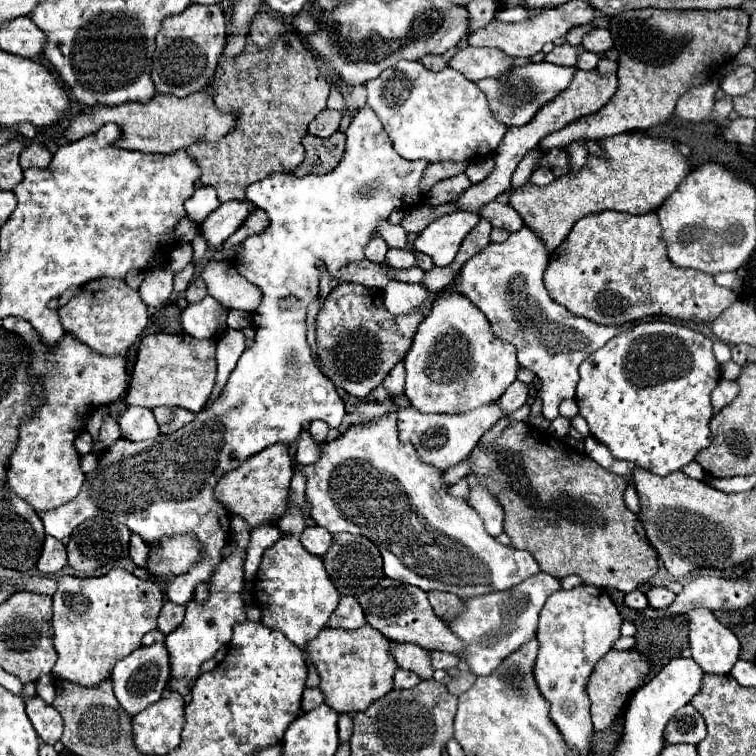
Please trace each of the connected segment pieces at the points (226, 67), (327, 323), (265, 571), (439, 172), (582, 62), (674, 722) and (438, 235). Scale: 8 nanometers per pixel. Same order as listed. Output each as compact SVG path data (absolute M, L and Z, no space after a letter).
M289 32L265 50L249 42L239 58L219 62L211 86L215 86L217 108L239 114L237 128L219 142L191 144L187 154L201 168L199 182L213 186L219 202L245 200L245 188L253 182L273 172L289 174L303 162L305 148L301 140L311 120L325 110L329 82L321 76L299 34Z
M341 282L325 298L315 322L321 364L325 366L327 376L347 394L363 400L379 382L383 382L389 370L403 360L421 322L423 314L419 312L407 316L389 314L383 308L381 290Z
M287 534L265 550L253 580L253 592L255 606L261 610L261 622L267 628L283 632L301 650L305 650L305 644L327 626L329 616L341 598L327 576L323 560L309 554L297 534Z
M445 162L445 164L429 164L429 168L425 170L423 174L423 180L421 180L421 190L427 192L431 190L439 180L443 178L451 178L451 176L457 176L461 172L465 172L469 162L463 162L463 164L455 164L455 162Z
M583 50L583 52L579 54L577 68L581 68L581 70L595 70L595 68L597 68L597 62L599 62L599 56L597 56L597 54L591 54L591 52Z
M687 704L671 716L663 736L667 744L699 744L707 736L707 730L701 714L691 704Z
M467 210L445 214L443 218L433 220L425 228L426 233L422 236L427 236L427 239L414 241L414 248L416 251L431 256L435 266L449 266L455 260L463 238L477 226L479 220L481 218L477 214L467 212Z

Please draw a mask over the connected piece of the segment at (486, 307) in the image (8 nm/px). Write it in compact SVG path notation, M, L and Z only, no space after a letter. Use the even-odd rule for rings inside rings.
M523 226L519 232L513 232L507 242L489 244L483 252L473 256L457 274L453 288L487 316L497 338L517 348L517 362L531 370L541 382L539 398L543 402L543 416L555 420L559 416L559 404L565 398L575 398L579 364L631 324L595 324L551 300L543 286L547 264L549 254L543 240L531 228Z

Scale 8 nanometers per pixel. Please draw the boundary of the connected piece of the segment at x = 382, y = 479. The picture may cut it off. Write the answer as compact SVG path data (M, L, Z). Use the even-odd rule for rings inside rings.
M389 412L381 418L375 418L375 420L369 420L369 422L363 422L363 424L353 424L349 426L339 438L331 440L331 442L323 442L321 444L321 456L315 464L307 464L307 466L301 466L299 462L295 462L295 468L299 472L305 474L307 478L307 484L305 484L305 494L307 494L307 504L309 504L309 510L311 510L311 518L317 526L323 526L327 528L331 534L337 534L337 532L351 532L351 534L363 534L367 536L373 544L377 544L381 556L383 556L383 572L387 578L393 578L393 580L399 580L399 582L405 582L405 584L413 584L425 592L429 590L443 590L443 592L453 592L457 594L459 598L467 600L467 598L473 598L473 596L483 596L483 594L491 594L491 592L501 592L501 590L509 590L513 586L517 586L519 582L523 582L525 578L533 576L539 572L539 564L535 562L535 558L525 552L525 550L517 550L513 546L503 546L499 544L493 536L487 534L485 526L483 526L483 520L479 518L479 514L461 498L453 498L447 494L447 484L443 484L441 480L441 470L433 468L433 466L427 466L427 464L421 464L415 448L411 444L405 444L397 438L397 426L395 426L395 420L397 420L397 412Z

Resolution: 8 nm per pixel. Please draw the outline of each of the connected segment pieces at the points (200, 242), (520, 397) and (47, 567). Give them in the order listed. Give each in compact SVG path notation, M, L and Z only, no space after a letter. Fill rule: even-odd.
M200 230L198 231L197 236L191 242L191 245L193 247L192 261L195 265L197 265L203 259L205 252L208 248L208 245L205 242L205 239L203 238Z
M515 380L515 382L507 388L507 392L497 400L497 404L499 404L499 408L503 408L503 414L509 416L509 414L513 414L515 410L519 410L519 408L527 402L527 396L529 396L527 384Z
M47 536L45 544L43 544L41 558L37 560L37 570L45 572L45 574L55 574L65 564L67 564L67 550L65 550L65 546L59 540Z

